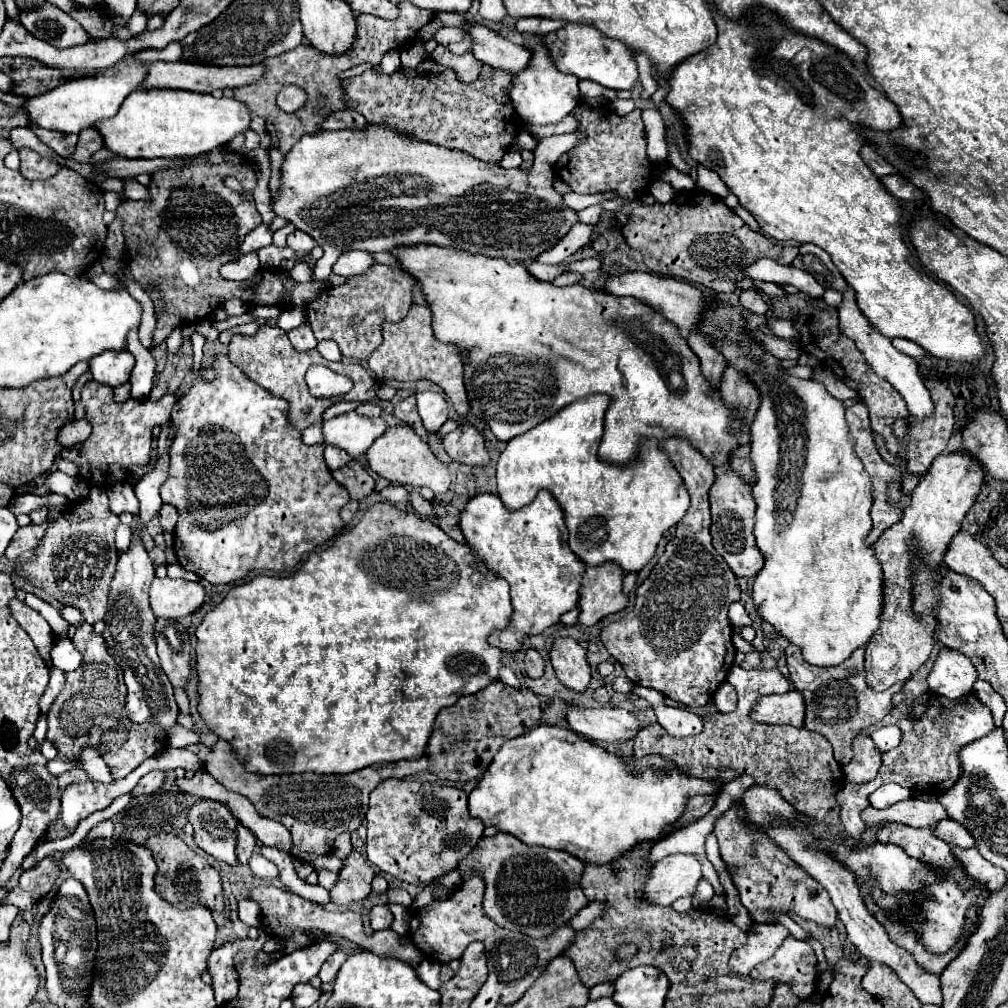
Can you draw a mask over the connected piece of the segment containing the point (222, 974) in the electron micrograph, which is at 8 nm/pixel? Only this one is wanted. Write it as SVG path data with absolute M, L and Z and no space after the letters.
M263 927L263 930L259 929L258 939L227 942L209 954L207 972L211 974L211 988L215 992L217 1006L233 1000L237 994L239 978L237 978L237 970L235 970L235 962L233 962L235 952L261 950L268 938L269 935Z

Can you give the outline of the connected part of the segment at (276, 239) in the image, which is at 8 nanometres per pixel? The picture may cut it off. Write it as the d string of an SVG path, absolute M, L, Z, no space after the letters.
M291 223L287 224L285 227L278 229L273 234L273 244L281 248L287 246L286 237L295 230L295 226L293 226Z

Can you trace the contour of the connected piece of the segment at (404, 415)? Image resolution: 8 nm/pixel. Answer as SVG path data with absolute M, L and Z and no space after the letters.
M409 396L409 398L405 398L405 400L399 400L399 402L395 404L393 414L395 414L401 422L405 422L407 426L411 426L411 428L423 438L423 442L429 442L429 434L427 434L427 430L423 428L423 422L421 422L421 418L419 418L419 414L417 414L415 396Z

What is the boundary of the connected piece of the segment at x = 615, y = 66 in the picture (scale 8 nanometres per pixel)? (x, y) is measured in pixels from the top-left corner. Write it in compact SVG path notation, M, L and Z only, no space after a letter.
M567 24L561 30L547 34L545 44L557 68L565 74L577 76L579 80L593 80L611 90L631 90L637 82L639 72L633 60L633 52L623 42L605 38L605 34L601 34L599 30L593 30L593 26Z

